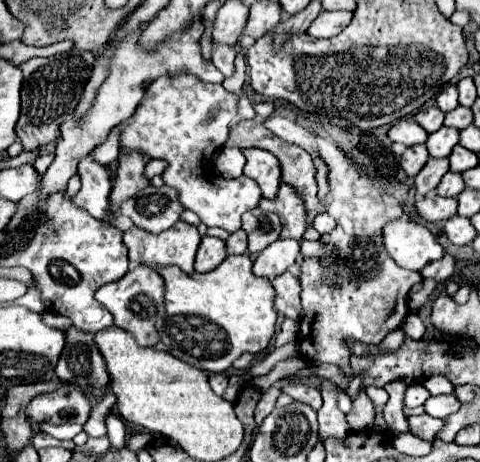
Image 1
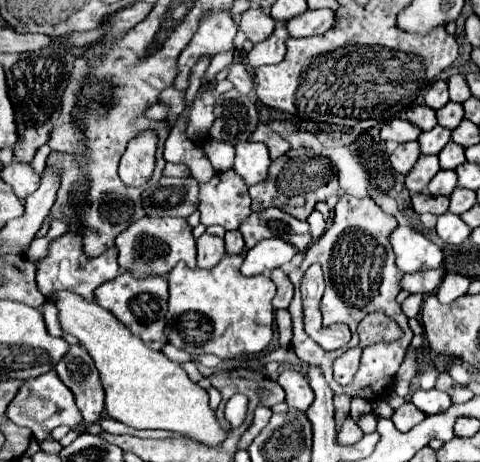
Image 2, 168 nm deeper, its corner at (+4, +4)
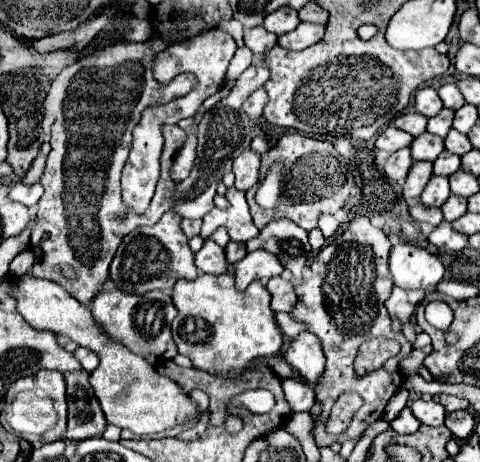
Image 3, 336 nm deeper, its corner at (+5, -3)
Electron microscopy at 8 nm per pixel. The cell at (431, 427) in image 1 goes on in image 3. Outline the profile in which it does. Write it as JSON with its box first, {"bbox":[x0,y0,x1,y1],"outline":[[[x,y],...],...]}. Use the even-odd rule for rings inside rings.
{"bbox":[390,406,420,434],"outline":[[[406,406],[406,408],[390,422],[390,426],[392,426],[398,434],[412,434],[412,432],[416,432],[416,430],[420,428],[420,422],[418,422],[418,418],[412,414],[412,410]]]}

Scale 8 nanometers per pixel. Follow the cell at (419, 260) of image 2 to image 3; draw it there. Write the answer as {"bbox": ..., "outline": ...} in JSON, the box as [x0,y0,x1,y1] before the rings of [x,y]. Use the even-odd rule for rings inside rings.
{"bbox":[390,242,444,290],"outline":[[[400,242],[390,250],[390,274],[406,290],[432,290],[444,276],[442,262],[424,248]]]}

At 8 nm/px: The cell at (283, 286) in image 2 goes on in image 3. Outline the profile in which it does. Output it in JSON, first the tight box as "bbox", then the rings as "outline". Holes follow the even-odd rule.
{"bbox":[266,276,296,312],"outline":[[[280,276],[270,278],[266,284],[268,292],[272,294],[272,310],[274,312],[290,312],[292,306],[296,304],[296,292],[292,288],[292,284]]]}

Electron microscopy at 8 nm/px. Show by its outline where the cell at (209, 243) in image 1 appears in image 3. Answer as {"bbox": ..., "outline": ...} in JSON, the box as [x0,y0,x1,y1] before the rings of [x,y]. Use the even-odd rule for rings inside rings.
{"bbox":[196,240,228,274],"outline":[[[204,240],[204,246],[196,252],[196,268],[206,274],[222,274],[228,270],[224,248],[212,240]]]}

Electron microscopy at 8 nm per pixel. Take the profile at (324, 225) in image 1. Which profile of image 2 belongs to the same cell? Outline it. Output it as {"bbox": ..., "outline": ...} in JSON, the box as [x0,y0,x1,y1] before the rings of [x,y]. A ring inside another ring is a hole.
{"bbox":[307,211,327,239],"outline":[[[313,211],[313,213],[309,215],[307,223],[309,223],[309,229],[311,229],[313,239],[321,237],[321,235],[323,235],[323,231],[325,231],[325,227],[327,227],[327,223],[325,223],[325,219],[323,219],[323,215],[321,215],[319,211]]]}

